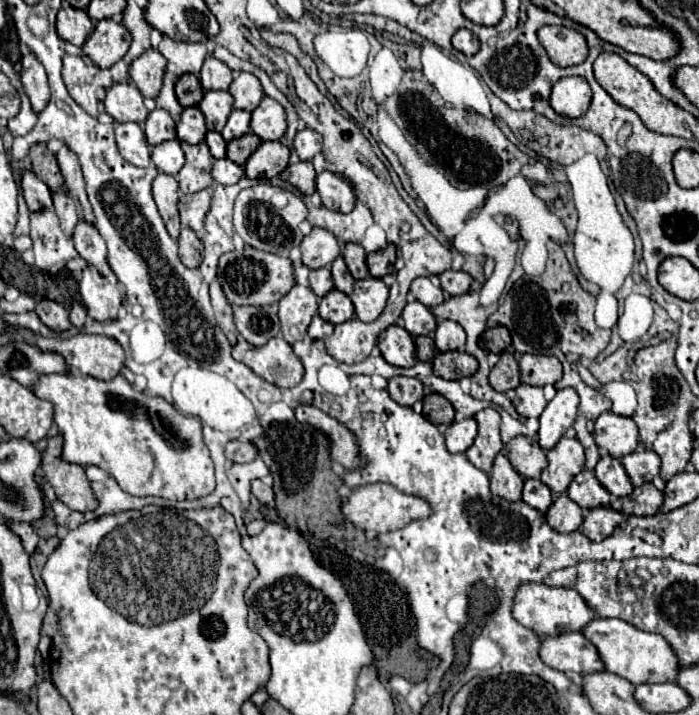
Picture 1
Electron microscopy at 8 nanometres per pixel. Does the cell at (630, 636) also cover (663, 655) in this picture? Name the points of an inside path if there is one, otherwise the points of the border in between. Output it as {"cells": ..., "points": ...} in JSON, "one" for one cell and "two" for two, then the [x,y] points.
{"cells":"one","points":[[641,654]]}

